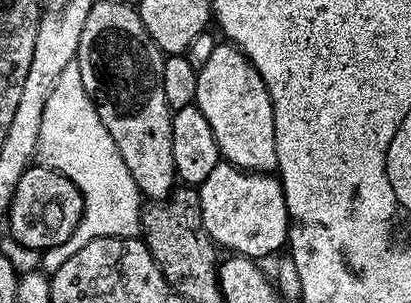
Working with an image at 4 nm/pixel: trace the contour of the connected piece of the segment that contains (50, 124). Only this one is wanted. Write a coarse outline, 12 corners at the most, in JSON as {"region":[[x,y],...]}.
{"region":[[76,64],[44,104],[36,158],[82,194],[58,270],[141,231],[144,199]]}

